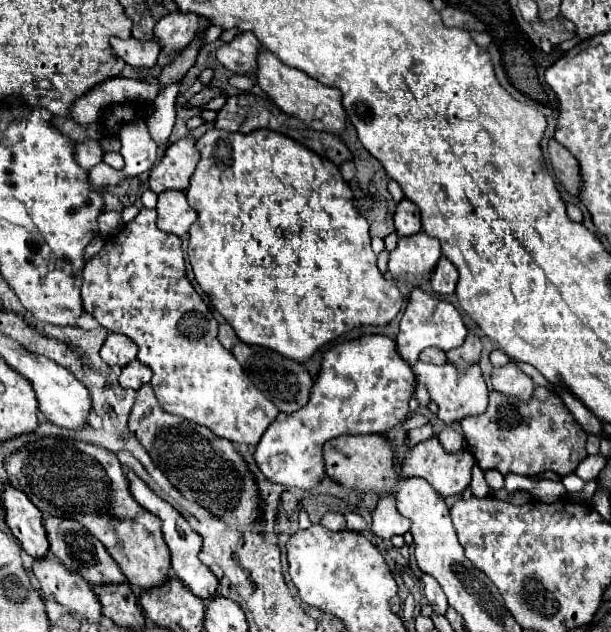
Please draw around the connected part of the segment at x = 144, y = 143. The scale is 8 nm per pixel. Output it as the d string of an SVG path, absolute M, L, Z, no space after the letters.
M143 116L127 122L119 130L119 138L123 142L121 154L125 158L125 176L139 176L151 170L158 159L157 144L152 139L147 124L141 122L145 122Z

